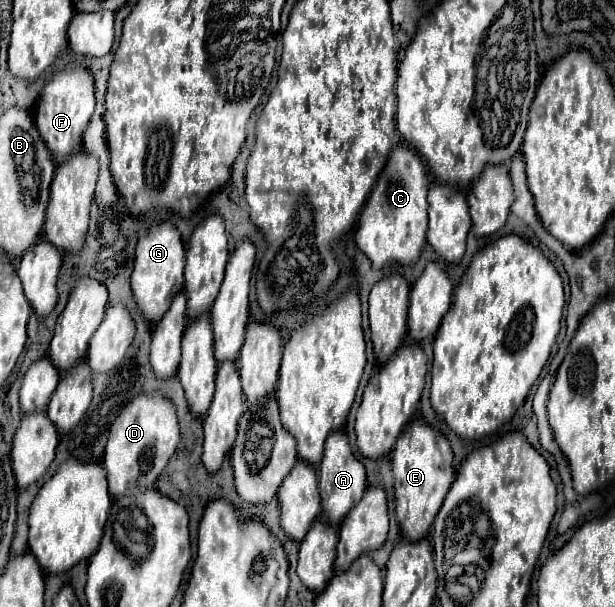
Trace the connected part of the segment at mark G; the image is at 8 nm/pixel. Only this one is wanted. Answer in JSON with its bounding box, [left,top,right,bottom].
[131,221,185,325]

